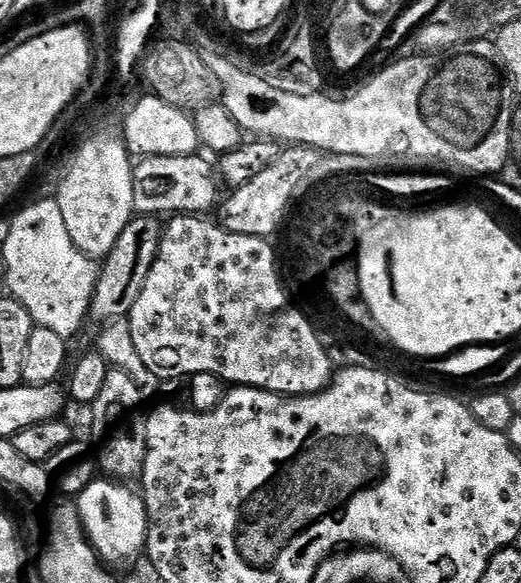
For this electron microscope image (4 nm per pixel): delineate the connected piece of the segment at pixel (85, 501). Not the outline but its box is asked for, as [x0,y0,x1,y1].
[77,479,147,567]

